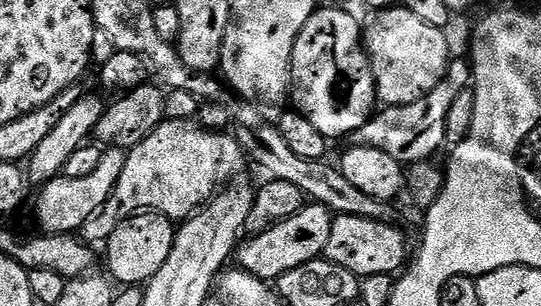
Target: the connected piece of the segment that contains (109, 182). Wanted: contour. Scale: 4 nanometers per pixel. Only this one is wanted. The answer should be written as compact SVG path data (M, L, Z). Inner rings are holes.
M108 149L101 154L98 169L90 177L66 179L57 177L39 188L40 196L36 199L36 223L45 235L72 235L79 232L94 213L104 207L122 177L122 165L125 152L120 149Z

